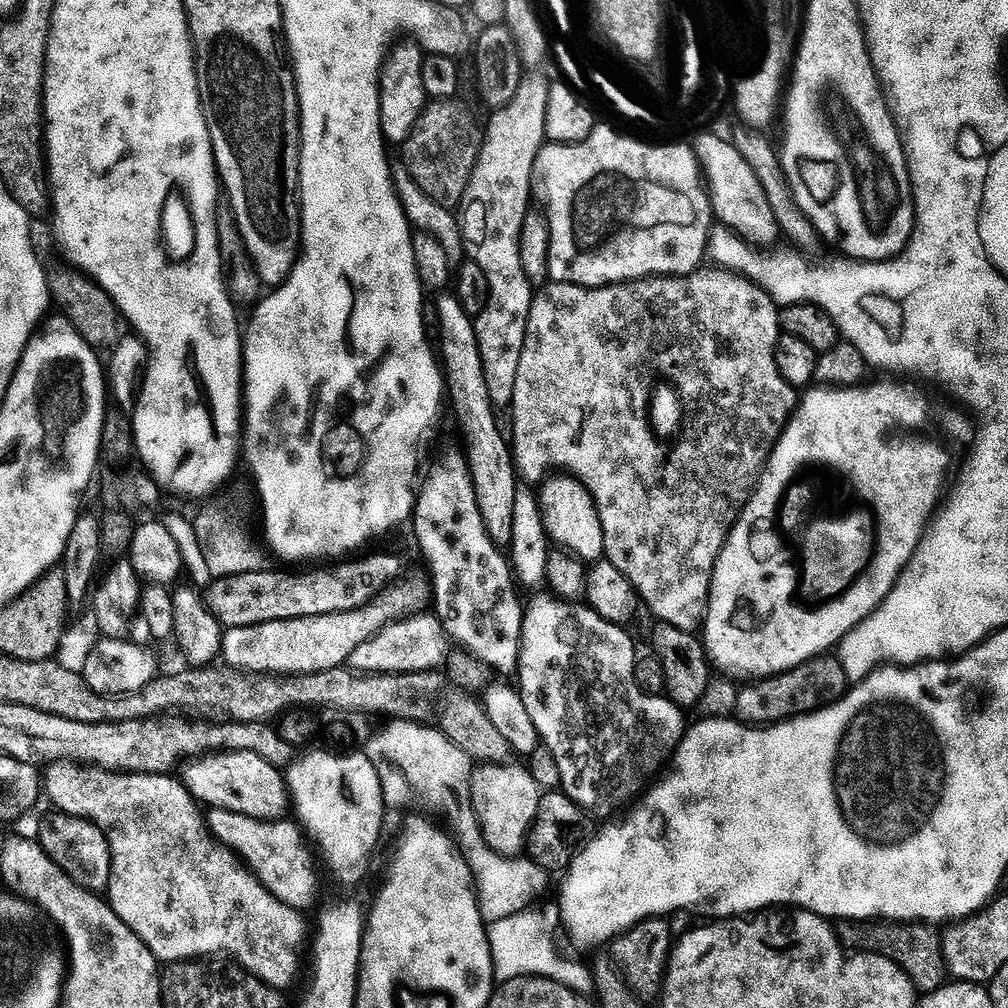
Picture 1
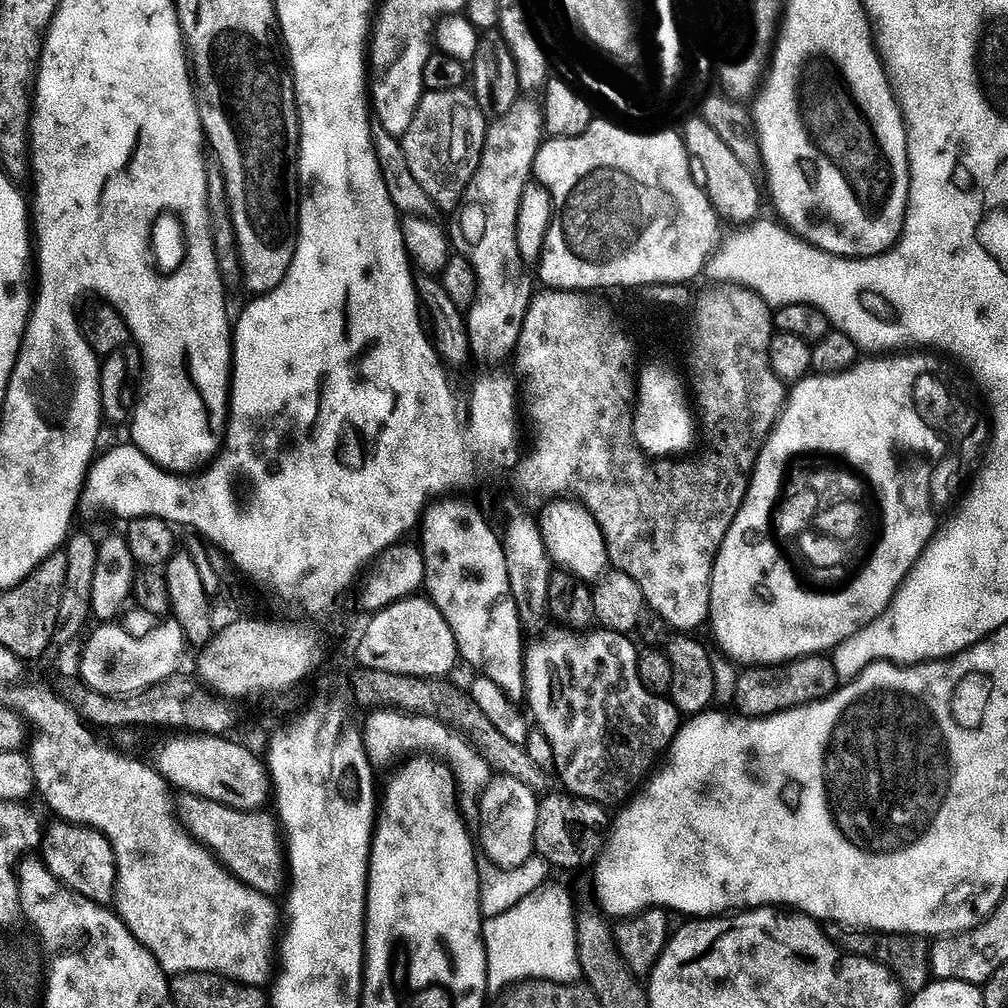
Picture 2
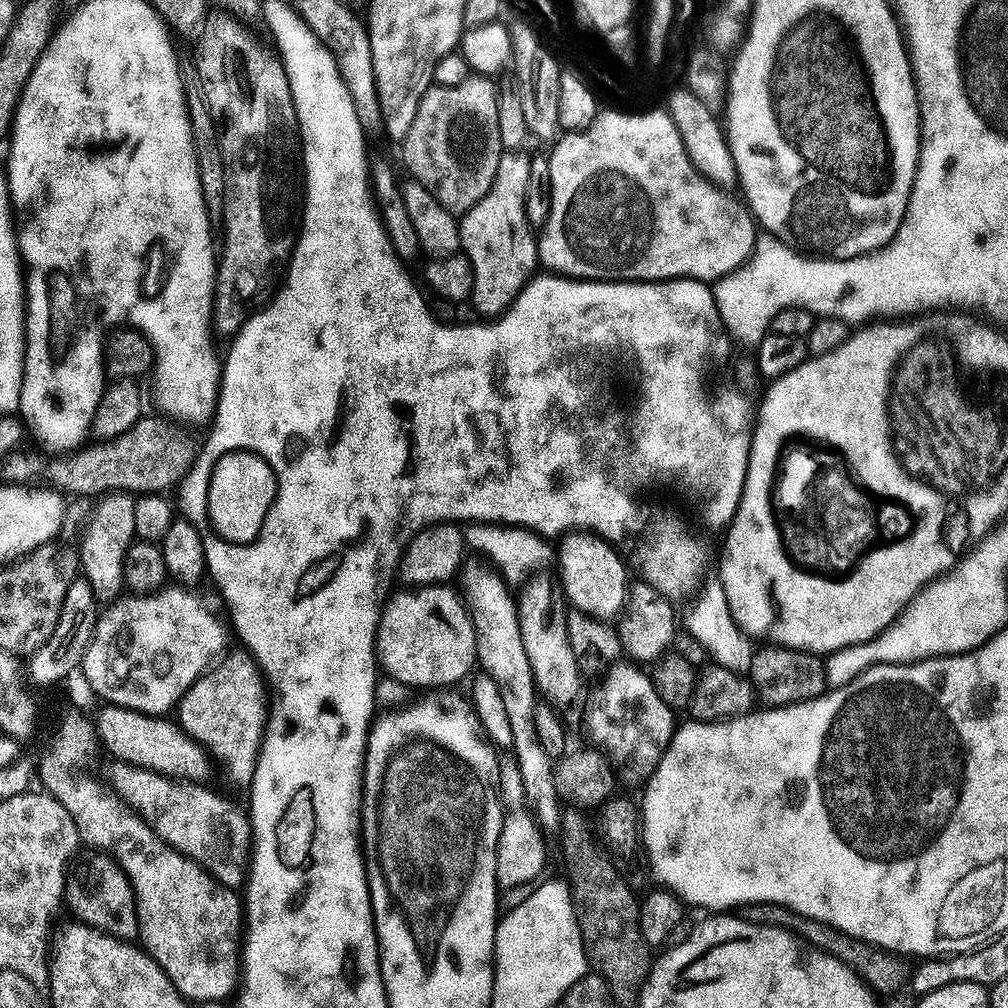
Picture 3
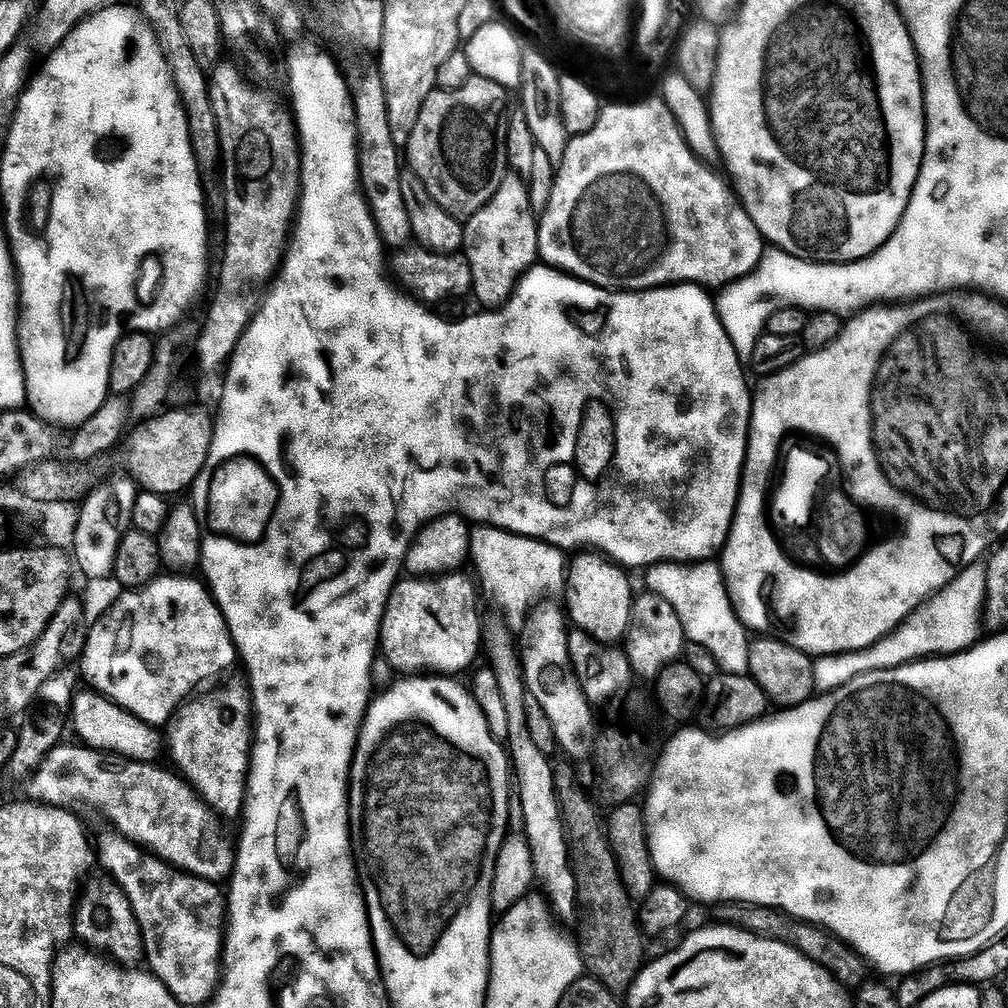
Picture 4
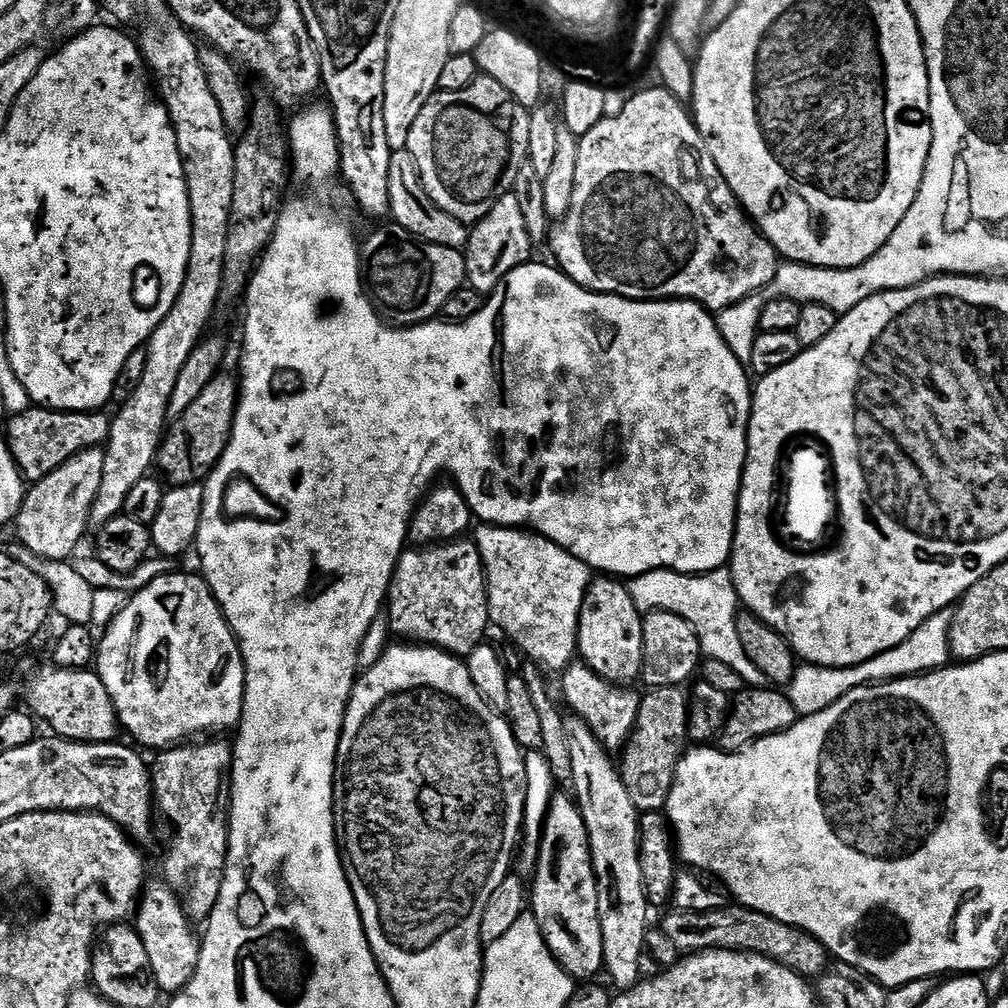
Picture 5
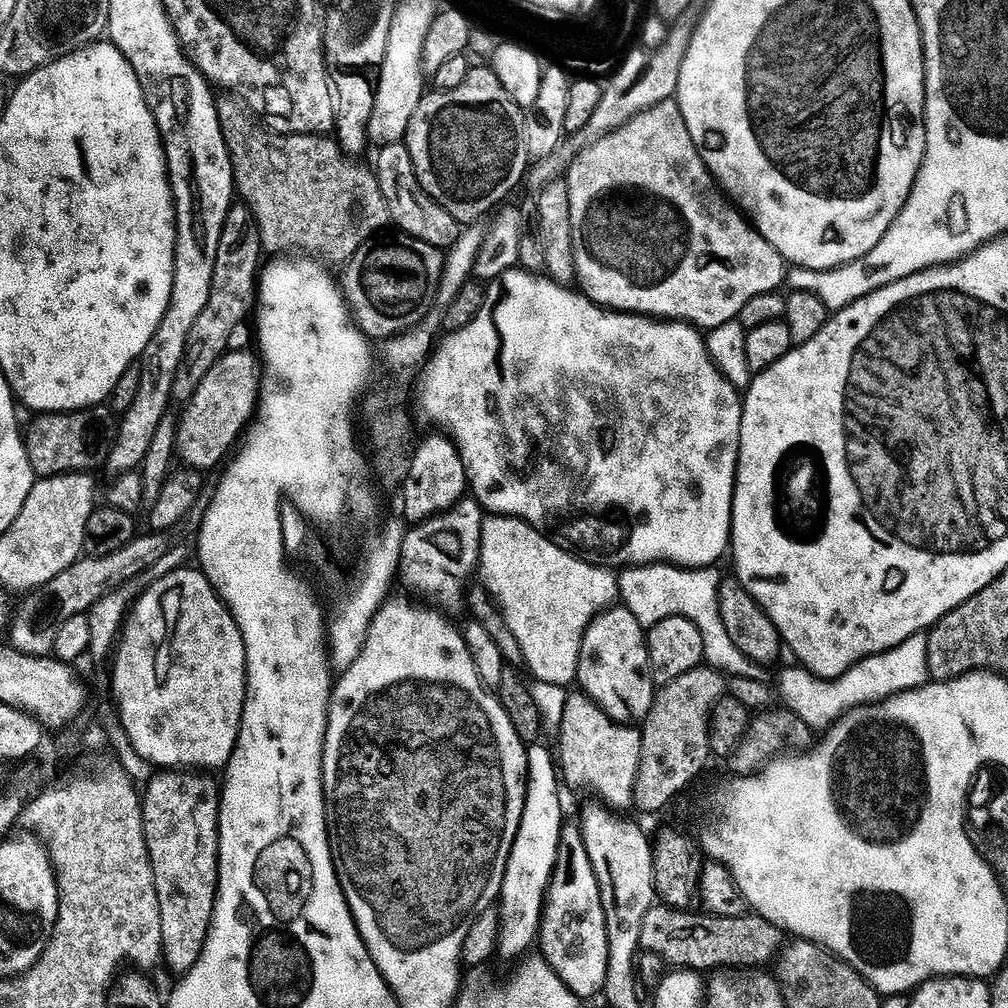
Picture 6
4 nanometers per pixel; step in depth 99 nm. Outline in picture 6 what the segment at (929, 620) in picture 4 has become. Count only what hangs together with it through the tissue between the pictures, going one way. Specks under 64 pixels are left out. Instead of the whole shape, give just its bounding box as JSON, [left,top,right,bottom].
[776,634,929,732]

